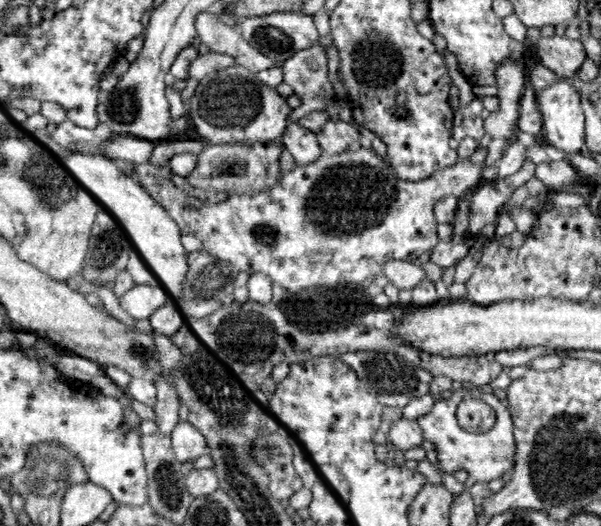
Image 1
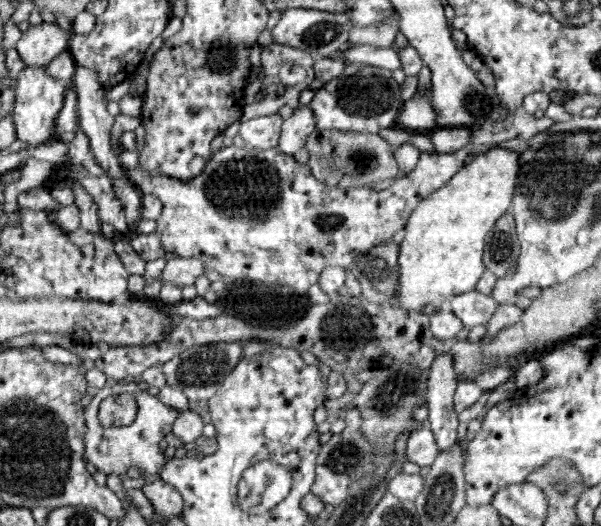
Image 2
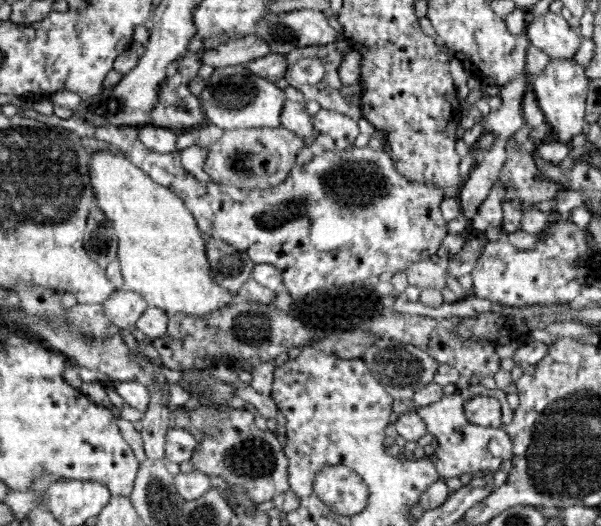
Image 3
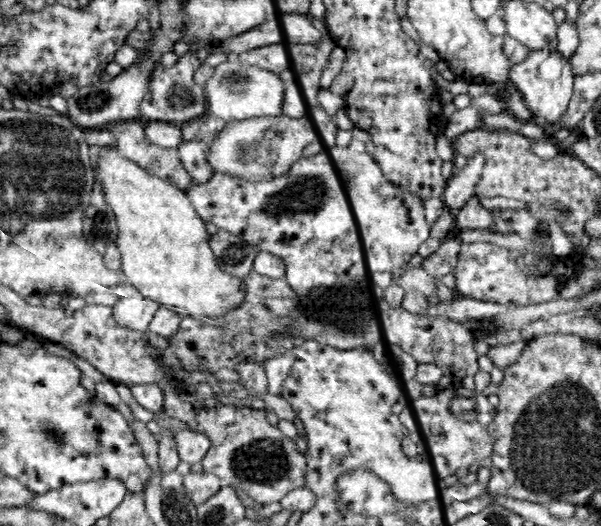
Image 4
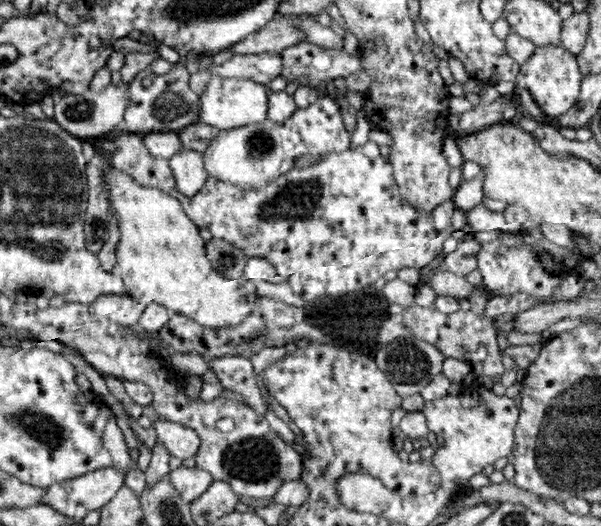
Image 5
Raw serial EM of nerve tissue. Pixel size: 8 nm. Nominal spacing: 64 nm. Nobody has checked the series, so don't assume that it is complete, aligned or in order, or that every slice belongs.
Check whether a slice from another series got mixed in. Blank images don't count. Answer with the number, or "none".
none

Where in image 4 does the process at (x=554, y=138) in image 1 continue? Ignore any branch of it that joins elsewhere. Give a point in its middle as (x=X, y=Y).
(x=546, y=83)

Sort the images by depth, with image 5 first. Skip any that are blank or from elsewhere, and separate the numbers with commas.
5, 4, 3, 2, 1

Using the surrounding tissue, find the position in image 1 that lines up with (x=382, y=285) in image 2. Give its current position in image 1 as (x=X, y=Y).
(x=209, y=292)

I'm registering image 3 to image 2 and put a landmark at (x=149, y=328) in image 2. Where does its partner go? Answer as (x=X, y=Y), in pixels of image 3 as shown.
(x=451, y=328)

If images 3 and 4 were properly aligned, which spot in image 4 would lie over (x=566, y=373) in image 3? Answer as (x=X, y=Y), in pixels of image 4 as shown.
(x=549, y=372)

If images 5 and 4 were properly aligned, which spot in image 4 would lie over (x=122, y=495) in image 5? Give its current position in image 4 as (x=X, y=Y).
(x=129, y=498)

